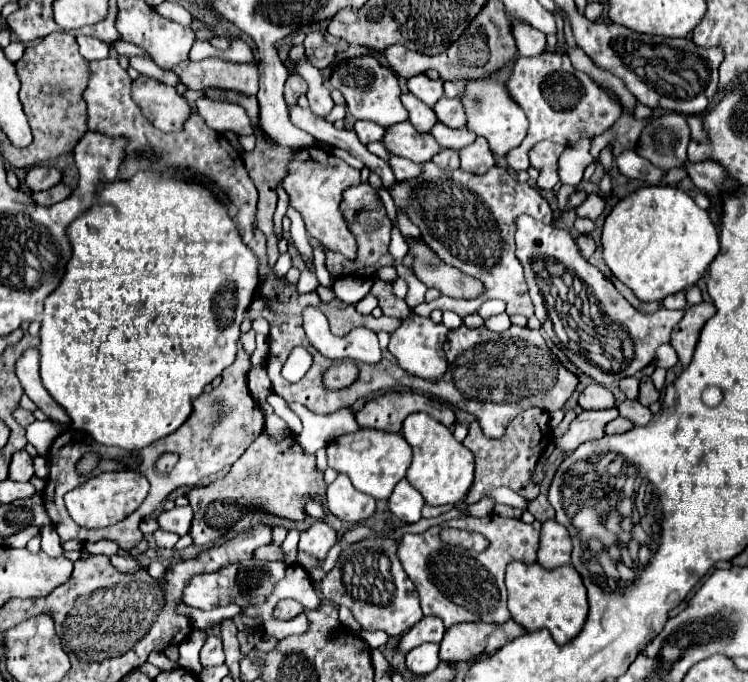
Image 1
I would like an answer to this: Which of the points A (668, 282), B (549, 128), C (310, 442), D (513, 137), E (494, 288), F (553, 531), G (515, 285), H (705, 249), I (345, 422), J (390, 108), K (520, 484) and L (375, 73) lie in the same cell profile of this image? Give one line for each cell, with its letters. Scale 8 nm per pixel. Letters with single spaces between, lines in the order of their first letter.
A H
B
C I
D
E G
F
J L
K

